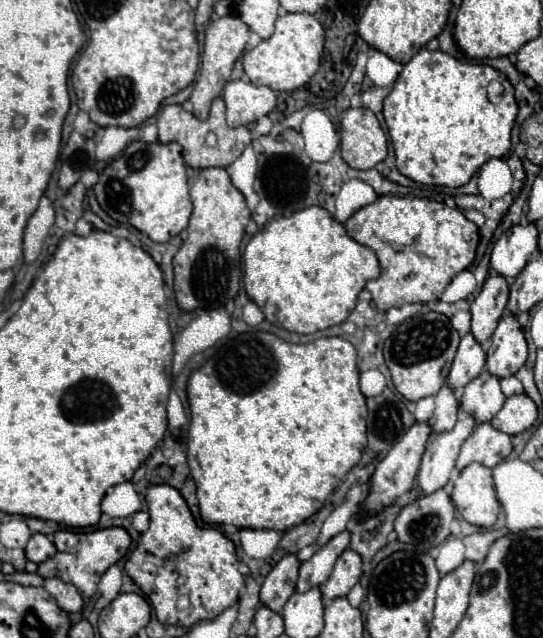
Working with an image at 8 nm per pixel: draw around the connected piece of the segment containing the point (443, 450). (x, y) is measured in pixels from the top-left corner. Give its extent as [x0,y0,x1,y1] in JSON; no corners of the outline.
[417,411,475,497]

